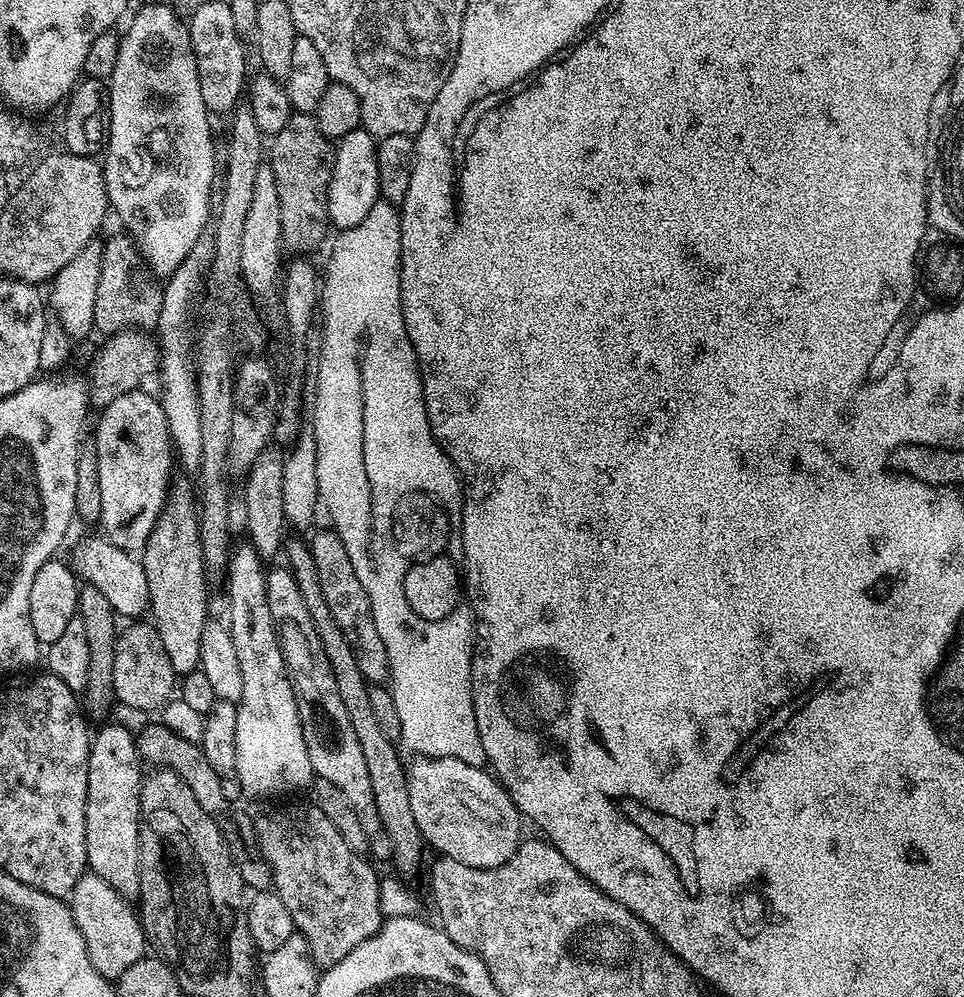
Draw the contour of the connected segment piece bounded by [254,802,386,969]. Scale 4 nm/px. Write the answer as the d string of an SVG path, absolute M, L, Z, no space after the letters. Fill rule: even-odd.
M315 803L292 804L289 808L280 808L269 816L255 821L256 840L260 844L260 854L272 868L272 883L274 891L286 902L286 910L290 910L290 918L294 922L296 931L306 938L310 946L312 961L321 969L333 968L354 946L366 942L386 917L380 909L380 881L381 873L375 872L373 861L365 858L361 853L350 850L346 846L342 834L334 830L330 818L322 814Z

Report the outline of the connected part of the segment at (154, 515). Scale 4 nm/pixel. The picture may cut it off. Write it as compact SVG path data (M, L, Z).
M137 390L130 394L122 394L122 398L114 398L114 402L107 404L99 413L100 421L97 422L96 431L94 431L98 452L99 485L101 486L102 496L102 510L98 524L99 527L104 527L104 529L102 529L103 535L111 544L133 554L139 553L141 549L143 549L145 542L150 538L150 534L162 514L164 503L168 500L168 489L174 479L174 473L172 473L172 464L174 468L174 449L172 446L172 435L170 434L168 423L166 422L166 414L162 410L159 399L157 399L153 393L151 396L150 393L144 391L145 390Z

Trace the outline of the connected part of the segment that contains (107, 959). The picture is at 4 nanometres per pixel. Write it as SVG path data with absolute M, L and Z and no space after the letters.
M91 870L85 871L78 882L74 882L70 907L74 922L82 934L82 942L86 942L86 954L94 970L98 970L98 974L107 980L119 980L122 974L126 974L126 970L130 970L130 966L134 966L134 962L146 954L146 937L137 909L120 896L118 890L106 882L106 878Z

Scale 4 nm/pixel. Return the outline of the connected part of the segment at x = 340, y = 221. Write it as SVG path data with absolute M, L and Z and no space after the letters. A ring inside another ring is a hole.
M362 126L356 127L338 140L332 157L332 173L328 183L328 219L331 227L343 230L350 226L358 226L366 214L370 214L370 206L380 199L378 186L378 162L376 161L375 136Z

